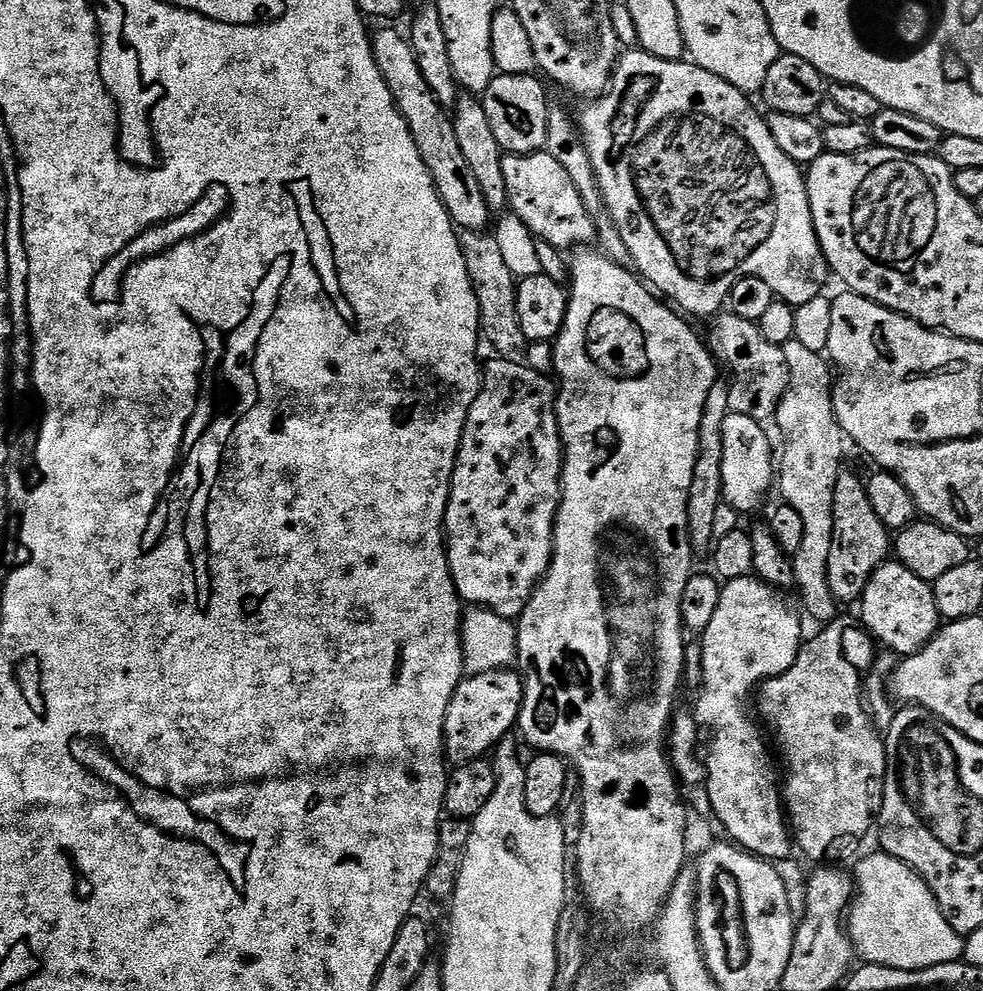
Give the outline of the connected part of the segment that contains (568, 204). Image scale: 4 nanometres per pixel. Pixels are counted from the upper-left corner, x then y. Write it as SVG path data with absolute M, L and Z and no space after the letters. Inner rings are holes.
M545 150L529 156L505 155L501 166L509 209L533 237L557 250L582 244L591 238L594 224L586 210L584 196L566 169Z

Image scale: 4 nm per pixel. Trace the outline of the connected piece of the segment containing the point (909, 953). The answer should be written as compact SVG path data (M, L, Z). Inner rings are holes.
M876 850L873 856L868 856L854 871L854 899L851 901L850 907L846 913L846 931L851 947L854 949L857 957L861 956L864 964L881 964L887 968L897 968L898 970L910 970L917 972L923 968L933 968L939 964L954 964L963 957L965 937L962 937L953 930L950 922L946 922L946 918L942 914L942 910L938 906L938 902L934 898L932 891L928 889L928 883L908 864L903 864L898 858L889 856L883 850Z

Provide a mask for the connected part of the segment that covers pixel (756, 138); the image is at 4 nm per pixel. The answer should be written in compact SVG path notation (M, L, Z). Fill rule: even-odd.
M643 50L625 52L628 53L625 56L623 53L619 57L608 87L591 102L585 103L588 105L585 106L580 120L578 119L578 135L592 166L595 187L598 192L600 188L600 196L604 199L604 204L608 207L617 230L620 231L620 240L624 243L625 250L632 255L633 262L636 264L643 262L644 243L655 228L660 231L661 238L668 243L669 250L676 252L676 256L672 252L665 254L664 272L650 273L647 283L665 301L673 300L682 311L693 312L696 316L708 316L708 318L715 317L723 309L724 299L730 286L734 286L734 282L742 278L758 278L766 282L766 286L770 286L773 297L788 306L799 306L816 298L818 296L816 263L821 263L822 253L820 240L816 236L816 227L812 221L806 176L801 165L795 164L790 158L786 158L786 154L782 154L782 150L778 150L778 142L774 142L770 134L767 119L763 115L760 117L752 109L752 104L748 101L751 99L745 93L739 92L722 78L702 70L694 62L684 64L685 62L677 60L661 60Z

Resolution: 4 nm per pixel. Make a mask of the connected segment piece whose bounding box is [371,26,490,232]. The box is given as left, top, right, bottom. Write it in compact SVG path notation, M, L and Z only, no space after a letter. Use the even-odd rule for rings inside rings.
M384 26L380 33L371 37L372 53L378 62L378 70L382 70L382 78L386 78L386 86L390 86L390 94L400 108L402 118L408 124L411 136L418 146L420 157L435 182L440 201L451 217L453 223L463 231L483 231L490 218L490 211L483 200L477 182L471 176L467 164L455 139L453 123L449 120L445 109L440 106L422 78L416 56L412 52L409 41L399 36L392 26Z

